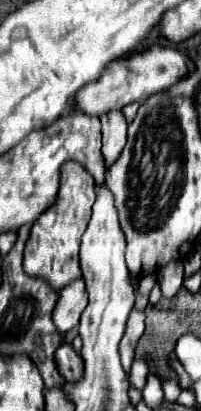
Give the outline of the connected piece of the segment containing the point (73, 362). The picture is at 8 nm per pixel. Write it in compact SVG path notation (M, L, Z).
M63 343L61 349L57 349L57 369L69 383L81 381L83 377L83 359L69 343Z

